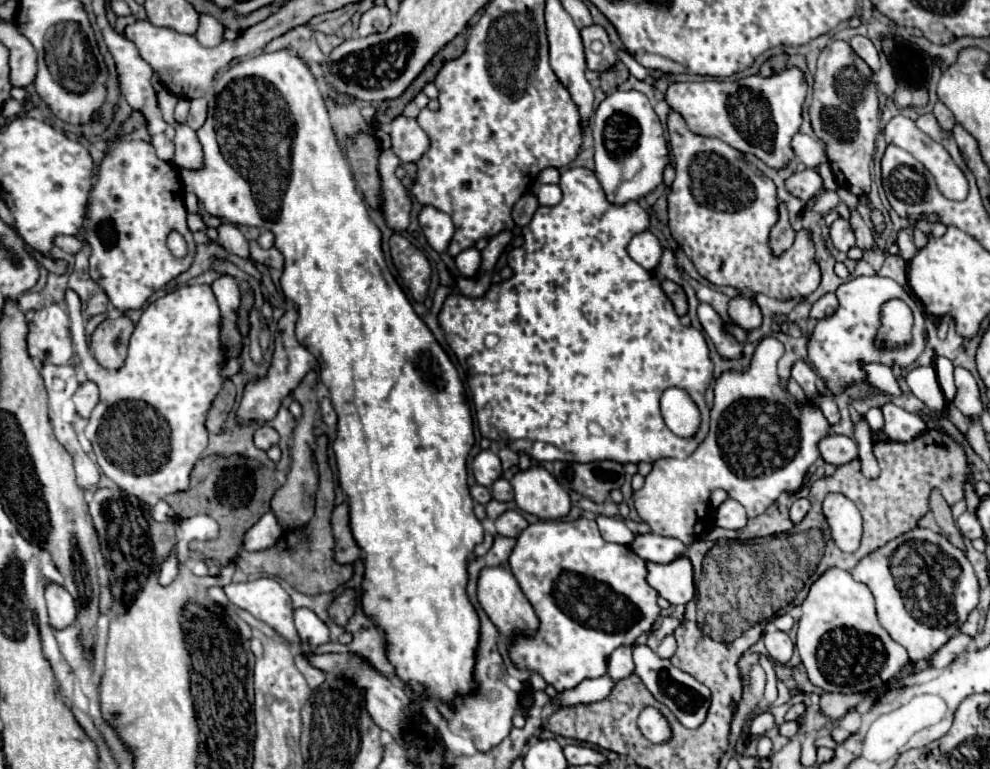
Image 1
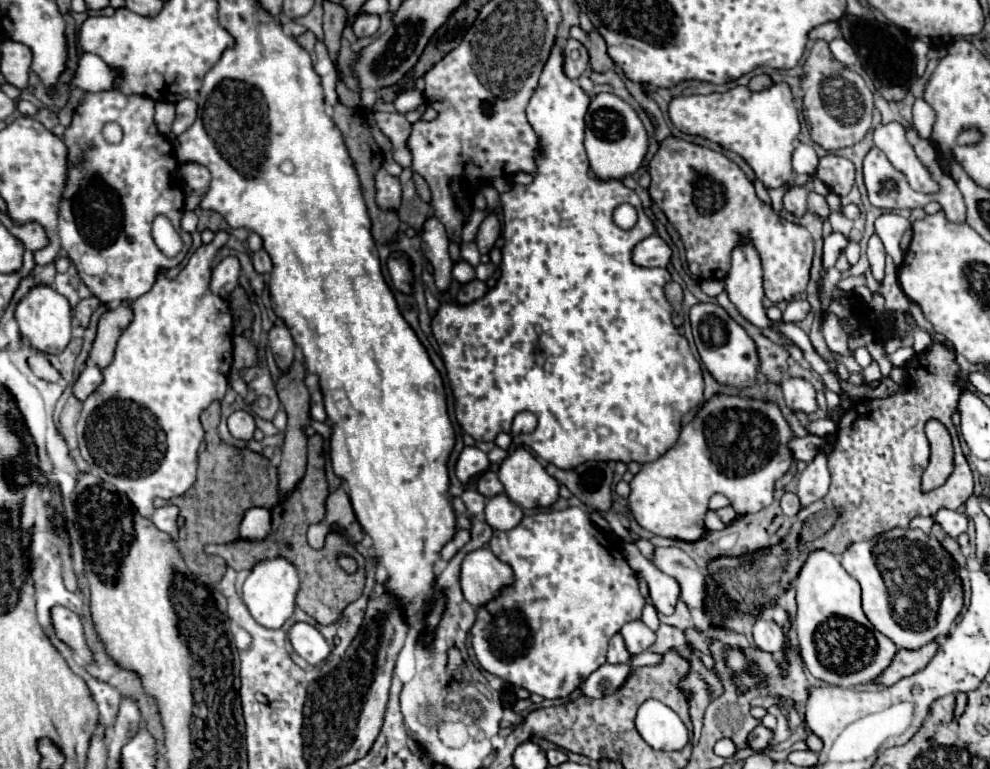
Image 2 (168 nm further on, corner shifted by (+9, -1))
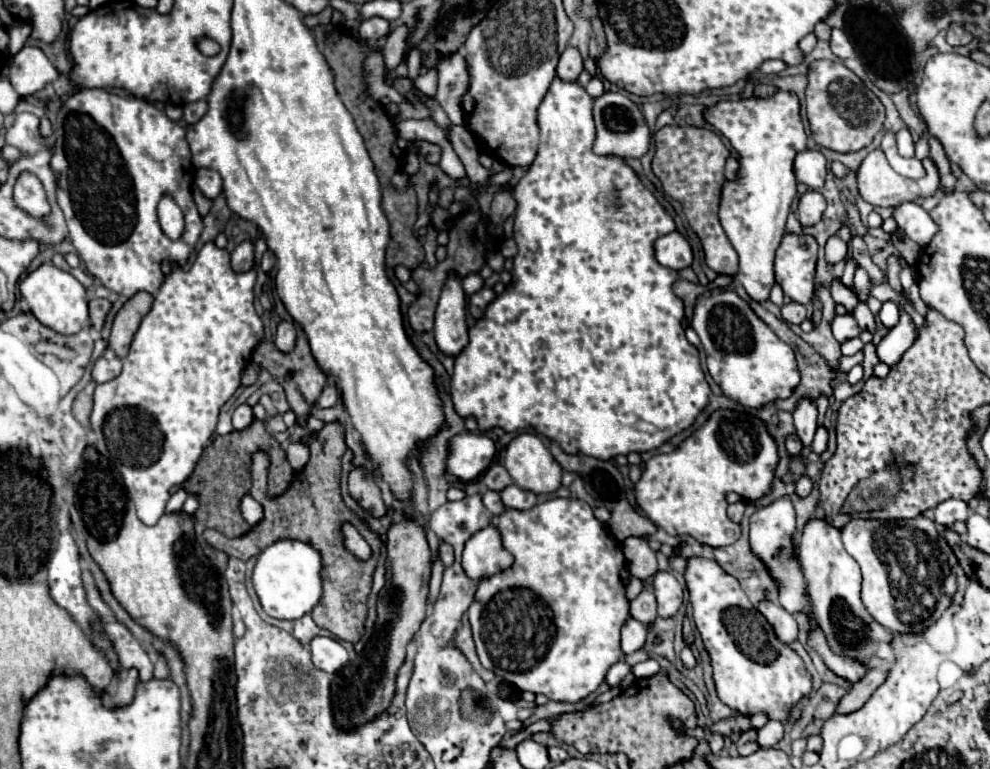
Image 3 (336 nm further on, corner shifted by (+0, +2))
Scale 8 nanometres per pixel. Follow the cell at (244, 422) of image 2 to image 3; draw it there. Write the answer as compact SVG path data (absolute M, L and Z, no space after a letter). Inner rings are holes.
M247 403L239 405L233 411L233 427L235 429L245 429L247 425L251 425L251 421L253 421L253 413L251 413L251 407Z

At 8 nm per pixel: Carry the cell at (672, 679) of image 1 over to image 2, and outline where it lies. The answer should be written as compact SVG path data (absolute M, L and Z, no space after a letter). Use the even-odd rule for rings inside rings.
M640 620L626 624L626 628L622 628L620 634L626 642L630 656L636 656L640 650L648 650L656 640L656 634L650 628L646 628Z

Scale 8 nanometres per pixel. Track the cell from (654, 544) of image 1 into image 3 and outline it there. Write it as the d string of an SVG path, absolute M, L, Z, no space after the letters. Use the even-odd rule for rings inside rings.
M691 557L685 581L695 627L711 657L717 697L741 715L765 713L769 719L787 723L791 709L811 693L811 675L803 659L777 639L767 619L749 603L739 581L725 573L717 561Z

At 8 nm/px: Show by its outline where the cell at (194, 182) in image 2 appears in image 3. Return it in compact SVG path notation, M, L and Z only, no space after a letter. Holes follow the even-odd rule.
M199 169L195 183L201 189L201 193L209 199L215 199L221 193L221 175L211 169Z

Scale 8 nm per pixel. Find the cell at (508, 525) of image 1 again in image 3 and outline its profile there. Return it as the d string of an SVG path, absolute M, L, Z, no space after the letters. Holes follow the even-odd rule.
M509 485L501 491L501 501L509 509L531 509L537 503L537 495L517 485Z

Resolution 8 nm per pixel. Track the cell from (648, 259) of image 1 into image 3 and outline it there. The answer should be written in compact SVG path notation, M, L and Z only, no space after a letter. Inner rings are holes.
M679 231L667 233L655 241L655 257L663 267L673 271L681 271L693 263L691 245Z

